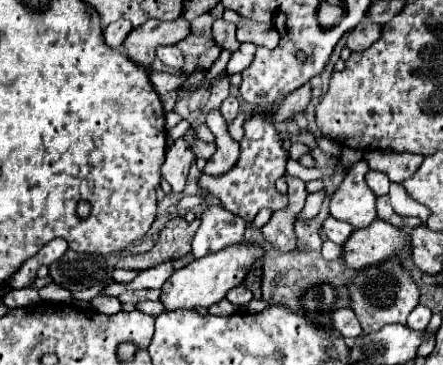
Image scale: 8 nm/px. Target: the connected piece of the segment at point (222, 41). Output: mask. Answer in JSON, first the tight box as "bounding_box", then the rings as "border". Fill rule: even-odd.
{"bounding_box":[212,18,240,52],"border":[[[220,18],[220,20],[214,20],[212,30],[214,30],[214,40],[216,40],[218,46],[232,50],[232,52],[240,46],[238,40],[236,40],[236,26],[234,24]]]}

